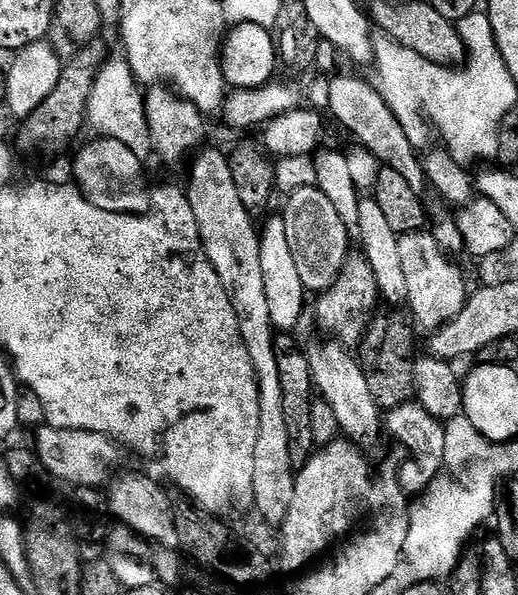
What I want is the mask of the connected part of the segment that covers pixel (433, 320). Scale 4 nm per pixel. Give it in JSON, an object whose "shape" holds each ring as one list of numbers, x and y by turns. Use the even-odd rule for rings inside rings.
{"shape":[[419,231,400,235,400,262,406,275,407,308,410,317,421,330,441,329,468,302,470,288,464,282,464,273,455,265,453,258,444,252,441,245,432,238,431,232],[412,308,412,309,411,309],[420,325,421,326,420,326]]}

